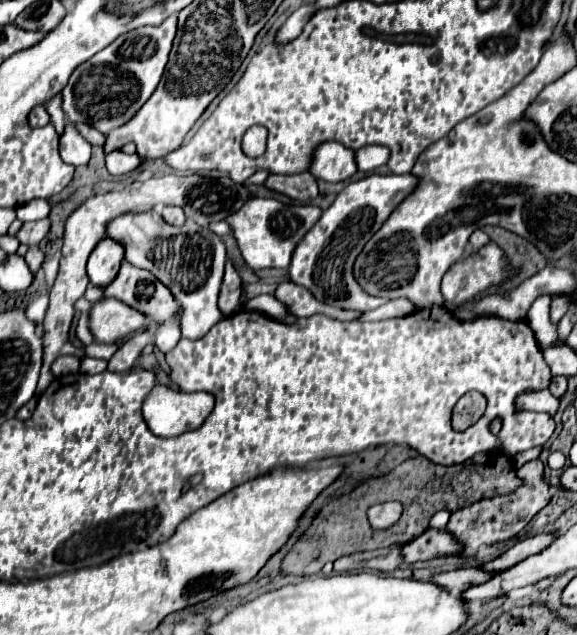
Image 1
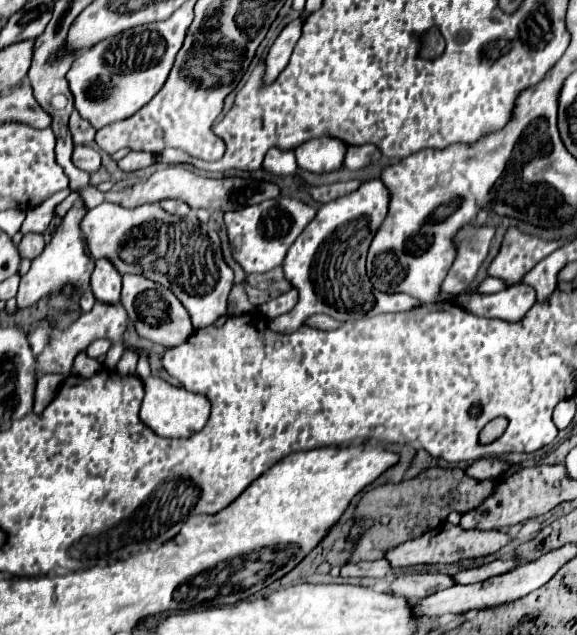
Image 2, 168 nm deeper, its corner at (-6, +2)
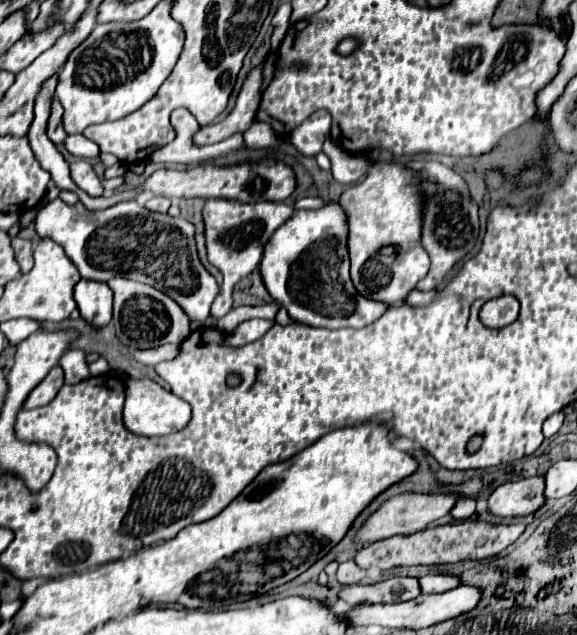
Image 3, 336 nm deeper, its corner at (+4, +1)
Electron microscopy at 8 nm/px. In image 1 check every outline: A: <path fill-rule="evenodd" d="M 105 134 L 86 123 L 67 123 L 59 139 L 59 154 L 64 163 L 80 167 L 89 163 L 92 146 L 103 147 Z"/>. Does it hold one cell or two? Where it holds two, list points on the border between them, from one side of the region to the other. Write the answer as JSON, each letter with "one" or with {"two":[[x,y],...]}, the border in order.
{"A":{"two":[[74,124],[75,129],[92,145]]}}

